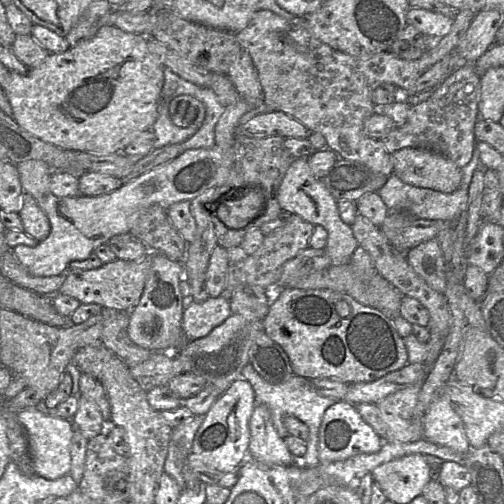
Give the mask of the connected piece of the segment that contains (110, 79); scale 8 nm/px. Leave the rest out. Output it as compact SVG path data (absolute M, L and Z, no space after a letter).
M105 25L92 37L81 41L74 47L70 47L67 51L62 53L50 53L41 63L30 68L26 75L10 72L2 88L12 108L13 119L22 129L29 132L31 135L64 150L109 155L121 153L127 145L131 144L131 142L143 132L151 130L157 119L158 102L164 84L164 68L160 58L149 49L147 37L140 34L125 32L113 25Z

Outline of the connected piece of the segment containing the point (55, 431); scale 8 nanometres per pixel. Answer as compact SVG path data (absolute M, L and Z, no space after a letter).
M35 408L18 411L16 418L26 433L35 474L47 480L56 480L70 474L70 445L73 435L71 420L53 417Z

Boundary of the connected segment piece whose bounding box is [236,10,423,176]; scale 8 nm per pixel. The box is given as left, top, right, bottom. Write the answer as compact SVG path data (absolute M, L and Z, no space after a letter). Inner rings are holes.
M268 10L255 13L248 26L236 34L243 49L247 50L258 72L264 92L263 104L266 110L279 111L301 122L310 132L320 133L326 140L327 148L339 158L360 162L376 173L390 176L393 171L392 155L380 140L369 137L364 131L365 121L375 114L372 102L373 91L383 83L398 85L408 90L423 72L417 59L405 60L388 52L380 52L367 58L359 58L334 50L318 40L306 17L285 19Z

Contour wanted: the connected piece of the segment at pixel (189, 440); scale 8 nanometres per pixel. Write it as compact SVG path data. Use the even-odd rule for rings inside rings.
M193 415L189 420L172 429L168 454L164 462L165 472L184 488L181 469L191 451L195 434L205 415Z

